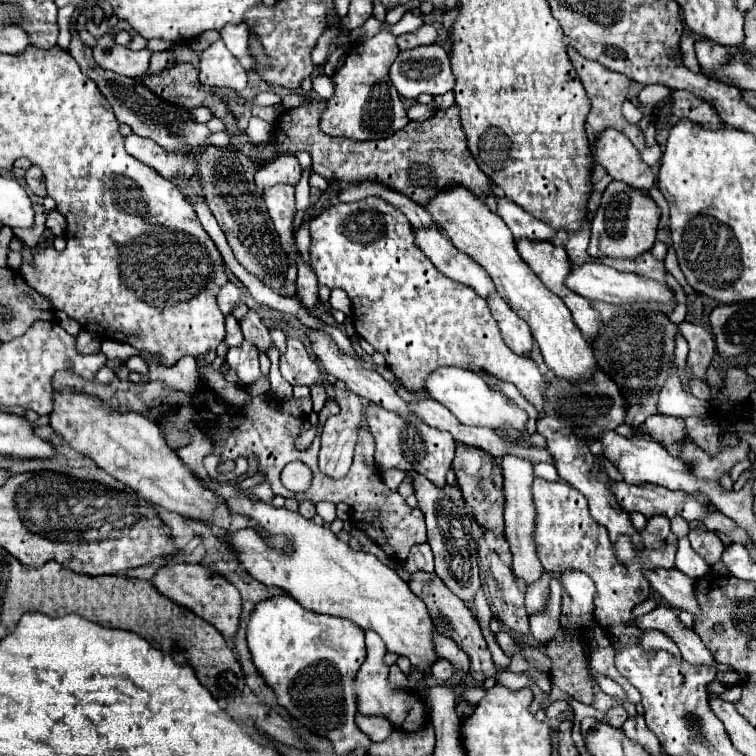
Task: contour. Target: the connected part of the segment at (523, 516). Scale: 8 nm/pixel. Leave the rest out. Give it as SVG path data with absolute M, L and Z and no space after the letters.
M505 455L501 461L503 477L505 477L505 537L509 539L513 553L513 573L521 577L525 583L533 583L537 575L541 575L543 567L537 561L533 547L533 503L529 499L529 483L533 481L533 465L525 459L517 459L513 455Z

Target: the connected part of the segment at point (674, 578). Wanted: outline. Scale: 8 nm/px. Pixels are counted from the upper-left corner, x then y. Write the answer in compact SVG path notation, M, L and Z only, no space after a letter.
M657 569L645 571L649 575L651 587L669 603L675 611L687 611L691 615L699 615L701 607L695 599L695 581L683 575L677 569Z

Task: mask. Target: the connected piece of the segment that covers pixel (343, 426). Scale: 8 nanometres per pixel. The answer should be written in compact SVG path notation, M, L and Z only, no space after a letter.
M355 393L335 395L333 401L339 405L339 413L333 415L333 417L329 417L327 423L325 423L325 427L322 429L319 469L321 469L321 473L325 473L325 475L329 475L333 479L341 479L341 477L345 477L349 473L351 459L353 459L353 447L357 443L359 429L365 423L365 403Z

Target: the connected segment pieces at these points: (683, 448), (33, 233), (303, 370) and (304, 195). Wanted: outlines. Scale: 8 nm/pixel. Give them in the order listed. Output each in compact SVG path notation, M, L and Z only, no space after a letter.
M685 435L677 443L677 449L679 449L677 459L689 465L693 477L701 481L719 481L723 475L729 475L735 463L749 459L749 449L751 449L749 443L741 435L737 435L737 439L739 439L737 445L733 447L723 445L721 451L715 457L711 457L709 453L699 449L699 445L689 435Z
M43 211L35 215L35 227L33 229L13 229L13 233L21 241L25 242L30 248L36 248L39 237L45 231L45 222L49 211Z
M287 337L287 351L279 357L279 371L291 385L317 385L323 371L317 361L311 359L301 341Z
M303 169L303 175L301 175L301 181L297 183L295 187L295 197L297 197L297 207L303 207L307 209L309 207L309 175L311 175L311 169Z

